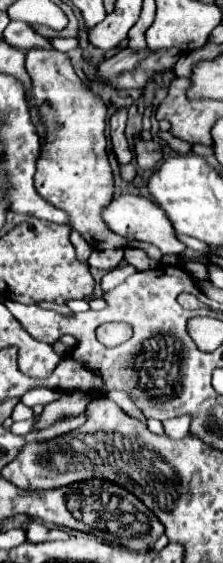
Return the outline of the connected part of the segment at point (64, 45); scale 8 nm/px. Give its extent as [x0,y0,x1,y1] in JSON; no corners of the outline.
[52,37,80,53]

